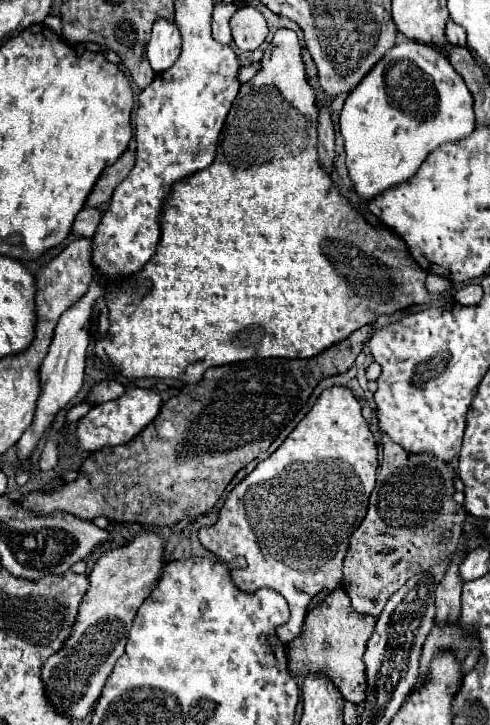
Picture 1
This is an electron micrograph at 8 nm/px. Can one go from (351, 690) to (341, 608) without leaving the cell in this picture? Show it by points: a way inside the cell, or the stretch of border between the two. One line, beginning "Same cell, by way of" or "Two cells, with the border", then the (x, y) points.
Same cell, by way of (344, 650)

